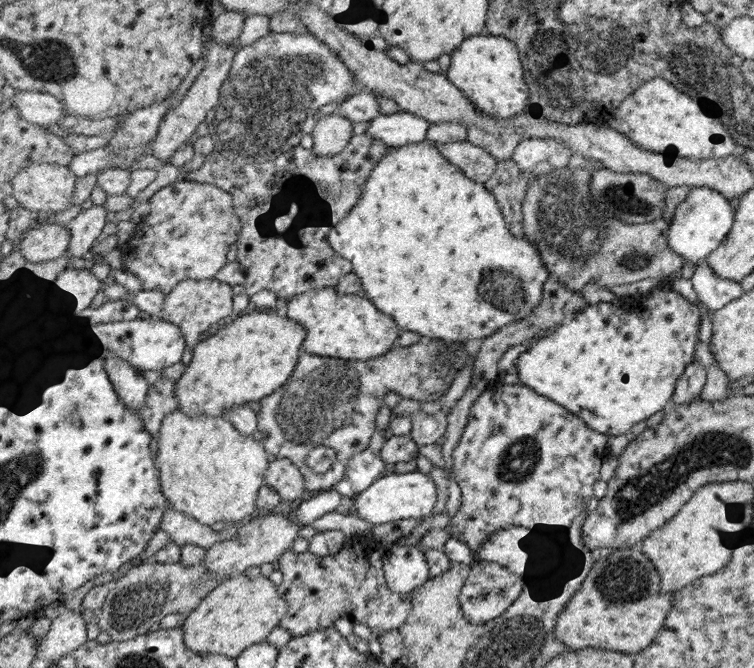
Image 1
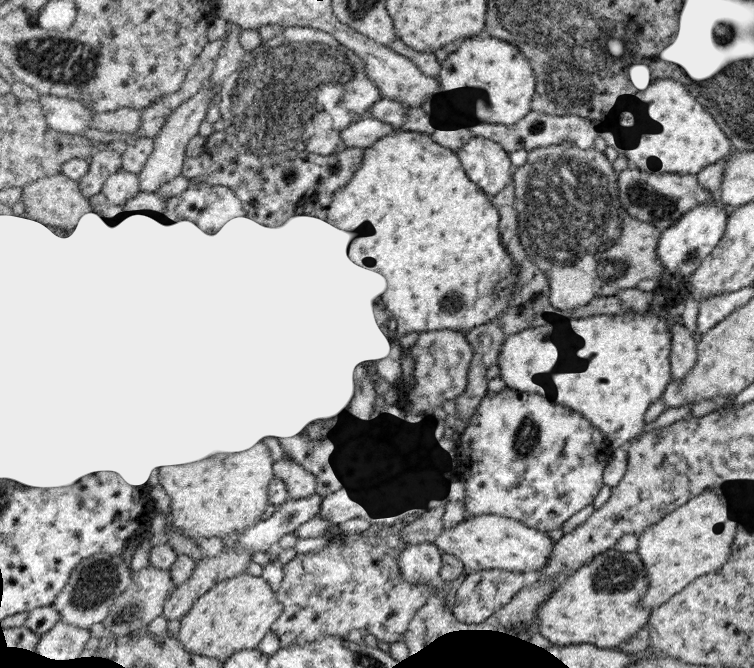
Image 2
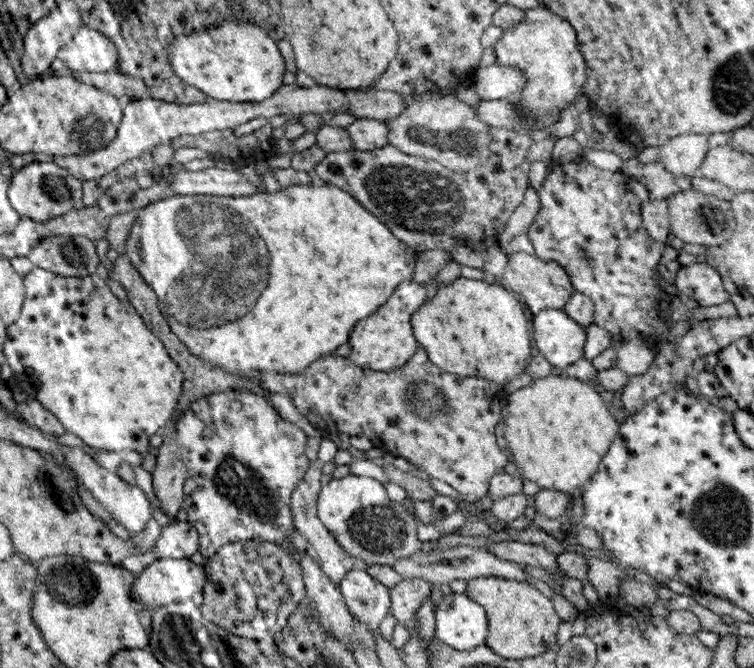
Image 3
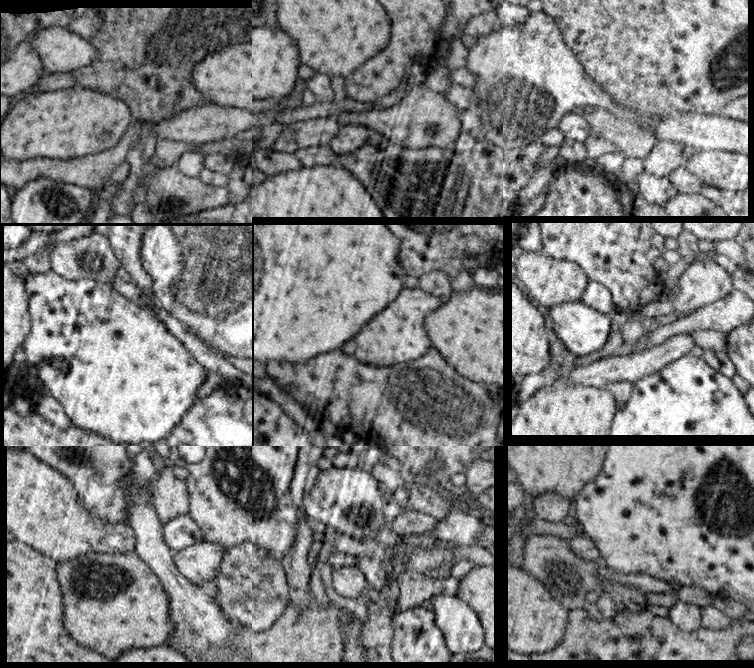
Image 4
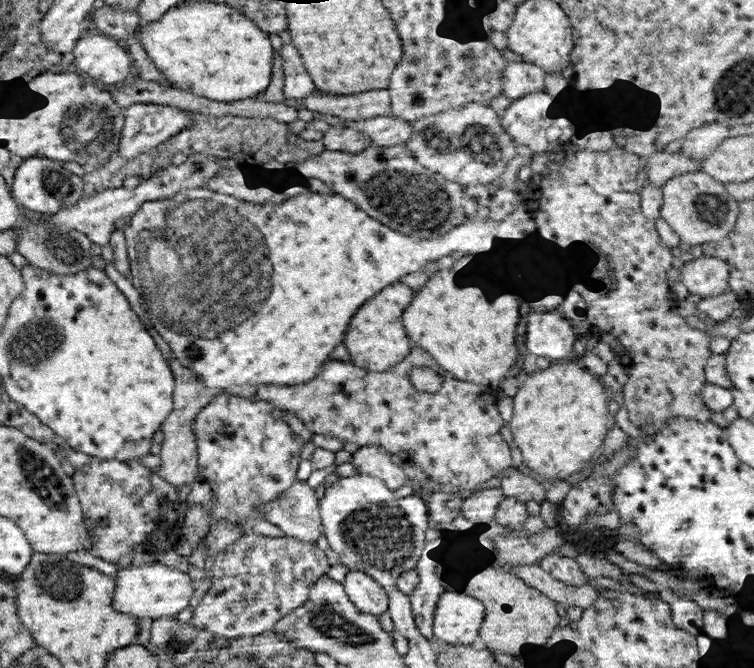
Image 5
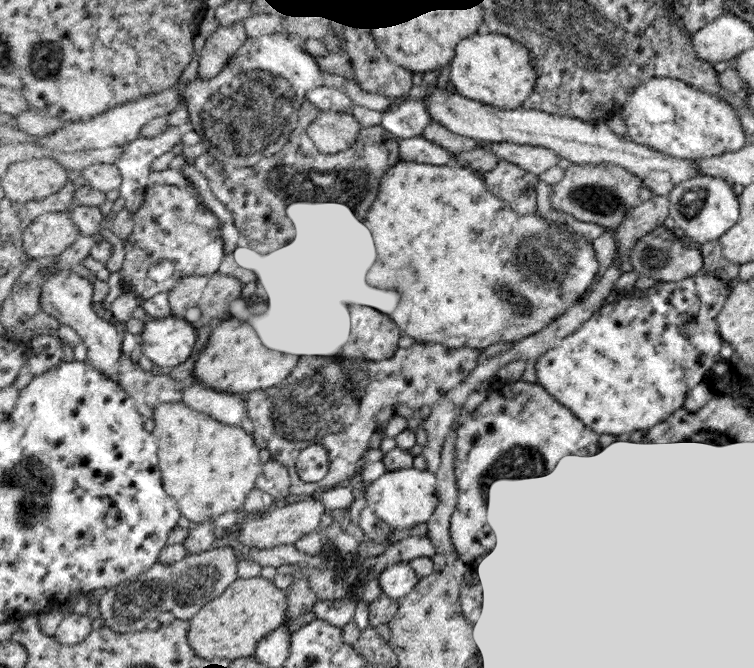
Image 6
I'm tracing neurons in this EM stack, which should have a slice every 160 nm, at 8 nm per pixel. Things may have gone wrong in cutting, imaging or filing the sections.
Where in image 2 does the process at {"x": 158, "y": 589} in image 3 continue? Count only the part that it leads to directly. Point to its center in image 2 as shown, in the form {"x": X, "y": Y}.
{"x": 488, "y": 542}

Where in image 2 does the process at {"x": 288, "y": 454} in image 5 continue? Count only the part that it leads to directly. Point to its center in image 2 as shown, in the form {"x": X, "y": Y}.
{"x": 523, "y": 458}

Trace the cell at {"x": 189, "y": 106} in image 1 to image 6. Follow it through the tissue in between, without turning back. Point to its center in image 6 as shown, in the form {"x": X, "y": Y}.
{"x": 228, "y": 40}

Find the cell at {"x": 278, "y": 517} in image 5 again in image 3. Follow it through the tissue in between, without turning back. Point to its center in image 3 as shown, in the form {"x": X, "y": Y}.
{"x": 334, "y": 561}

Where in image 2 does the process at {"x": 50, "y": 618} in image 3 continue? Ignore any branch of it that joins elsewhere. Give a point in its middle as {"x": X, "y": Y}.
{"x": 599, "y": 604}

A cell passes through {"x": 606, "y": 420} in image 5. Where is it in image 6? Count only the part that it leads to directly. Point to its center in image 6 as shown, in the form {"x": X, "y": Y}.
{"x": 209, "y": 467}

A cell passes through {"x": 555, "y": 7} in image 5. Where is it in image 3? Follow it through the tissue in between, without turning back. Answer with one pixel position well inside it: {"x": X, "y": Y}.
{"x": 541, "y": 46}

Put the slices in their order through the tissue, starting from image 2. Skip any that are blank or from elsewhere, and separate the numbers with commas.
2, 1, 6, 4, 3, 5

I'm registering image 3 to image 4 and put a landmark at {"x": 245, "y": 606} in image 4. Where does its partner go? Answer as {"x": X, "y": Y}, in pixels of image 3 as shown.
{"x": 238, "y": 612}

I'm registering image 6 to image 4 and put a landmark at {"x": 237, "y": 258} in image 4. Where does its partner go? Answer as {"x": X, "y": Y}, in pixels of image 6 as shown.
{"x": 520, "y": 256}

